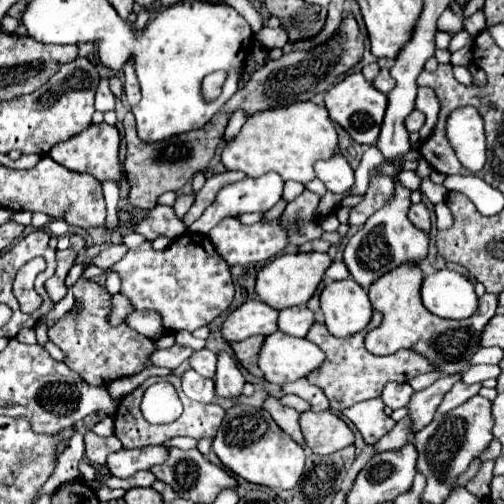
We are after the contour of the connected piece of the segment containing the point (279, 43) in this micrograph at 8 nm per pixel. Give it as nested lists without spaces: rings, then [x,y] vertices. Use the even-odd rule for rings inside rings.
[[[263,27],[263,29],[257,33],[257,41],[259,41],[259,45],[263,45],[265,49],[283,47],[283,45],[287,43],[287,33],[283,31],[283,27],[277,27],[277,29]]]

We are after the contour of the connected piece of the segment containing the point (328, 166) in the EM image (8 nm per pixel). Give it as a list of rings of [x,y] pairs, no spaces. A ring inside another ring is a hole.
[[[335,153],[329,159],[319,159],[315,163],[315,173],[331,193],[345,193],[353,185],[353,169],[341,153]]]

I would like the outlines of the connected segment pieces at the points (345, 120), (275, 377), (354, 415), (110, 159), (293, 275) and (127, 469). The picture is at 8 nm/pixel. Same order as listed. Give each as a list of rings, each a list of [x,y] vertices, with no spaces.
[[[361,73],[347,75],[341,83],[337,83],[333,89],[325,93],[325,107],[329,111],[329,117],[339,123],[357,143],[361,145],[373,145],[377,141],[385,107],[387,107],[387,95],[377,91]]]
[[[275,331],[273,335],[265,337],[259,355],[259,369],[269,383],[283,385],[305,377],[323,361],[325,353],[315,347],[315,343]]]
[[[377,397],[369,401],[359,401],[357,405],[345,409],[343,415],[353,421],[365,441],[377,441],[395,425],[395,421],[383,413],[383,407],[383,399]]]
[[[91,123],[85,131],[81,131],[81,135],[73,135],[73,139],[53,145],[49,151],[49,157],[53,161],[57,161],[59,165],[71,169],[71,171],[91,173],[99,181],[105,181],[105,179],[117,181],[121,177],[117,153],[119,153],[119,131],[117,131],[117,127],[107,125],[107,123],[101,123],[101,125]]]
[[[295,253],[295,255],[281,255],[267,263],[257,273],[257,285],[255,293],[257,297],[267,303],[269,307],[285,309],[293,305],[305,305],[309,297],[315,293],[325,269],[331,265],[331,257],[327,253]]]
[[[147,445],[139,449],[121,449],[107,457],[107,467],[115,477],[131,477],[141,469],[151,469],[153,465],[165,463],[169,459],[169,447]]]

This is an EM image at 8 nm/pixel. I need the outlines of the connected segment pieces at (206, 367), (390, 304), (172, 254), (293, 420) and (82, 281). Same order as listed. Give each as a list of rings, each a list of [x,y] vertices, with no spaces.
[[[207,347],[199,349],[199,351],[193,351],[191,357],[189,357],[189,365],[197,373],[201,373],[203,377],[213,377],[215,375],[215,365],[217,365],[217,355],[213,351],[209,351]]]
[[[401,265],[395,271],[389,271],[381,279],[377,279],[369,287],[369,299],[373,309],[383,315],[381,327],[373,329],[365,337],[365,349],[373,355],[389,355],[397,349],[413,349],[433,363],[435,371],[443,375],[459,375],[465,373],[471,365],[471,357],[481,347],[481,331],[495,315],[497,309],[497,295],[485,293],[479,299],[477,315],[469,319],[441,319],[429,313],[423,303],[419,301],[419,283],[423,281],[419,265]]]
[[[183,233],[165,251],[155,251],[151,243],[145,241],[129,249],[121,261],[101,273],[119,273],[121,295],[131,301],[133,309],[157,311],[167,331],[195,331],[211,323],[229,309],[235,293],[229,265],[217,255],[207,235]]]
[[[269,397],[263,405],[265,411],[271,413],[273,421],[287,433],[291,435],[291,439],[299,445],[305,445],[305,439],[303,439],[303,433],[301,433],[301,427],[299,427],[299,413],[291,407],[285,407],[281,405],[275,397]]]
[[[79,277],[77,283],[73,285],[73,295],[75,303],[79,305],[79,311],[63,315],[49,329],[49,339],[67,355],[65,363],[91,385],[107,385],[119,377],[129,377],[139,373],[143,369],[147,353],[153,353],[153,341],[129,329],[127,325],[111,327],[107,323],[111,297],[95,281]]]

